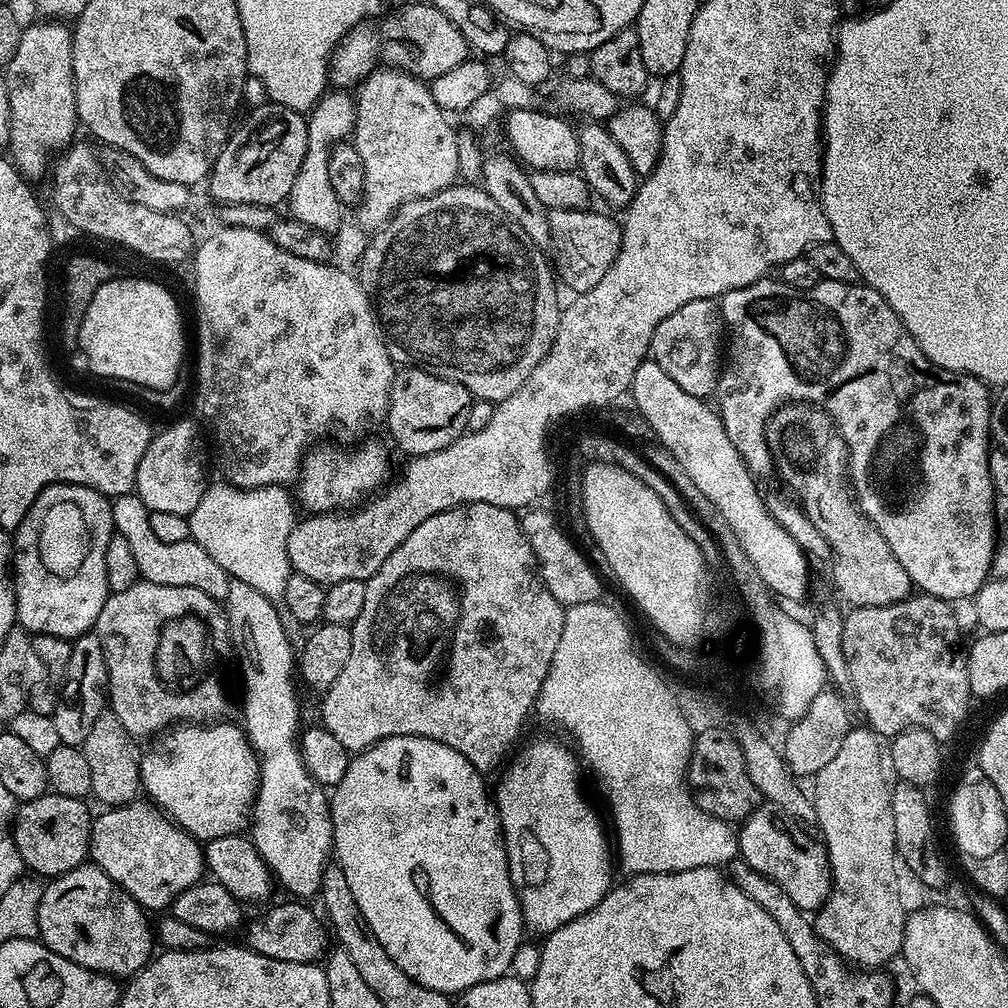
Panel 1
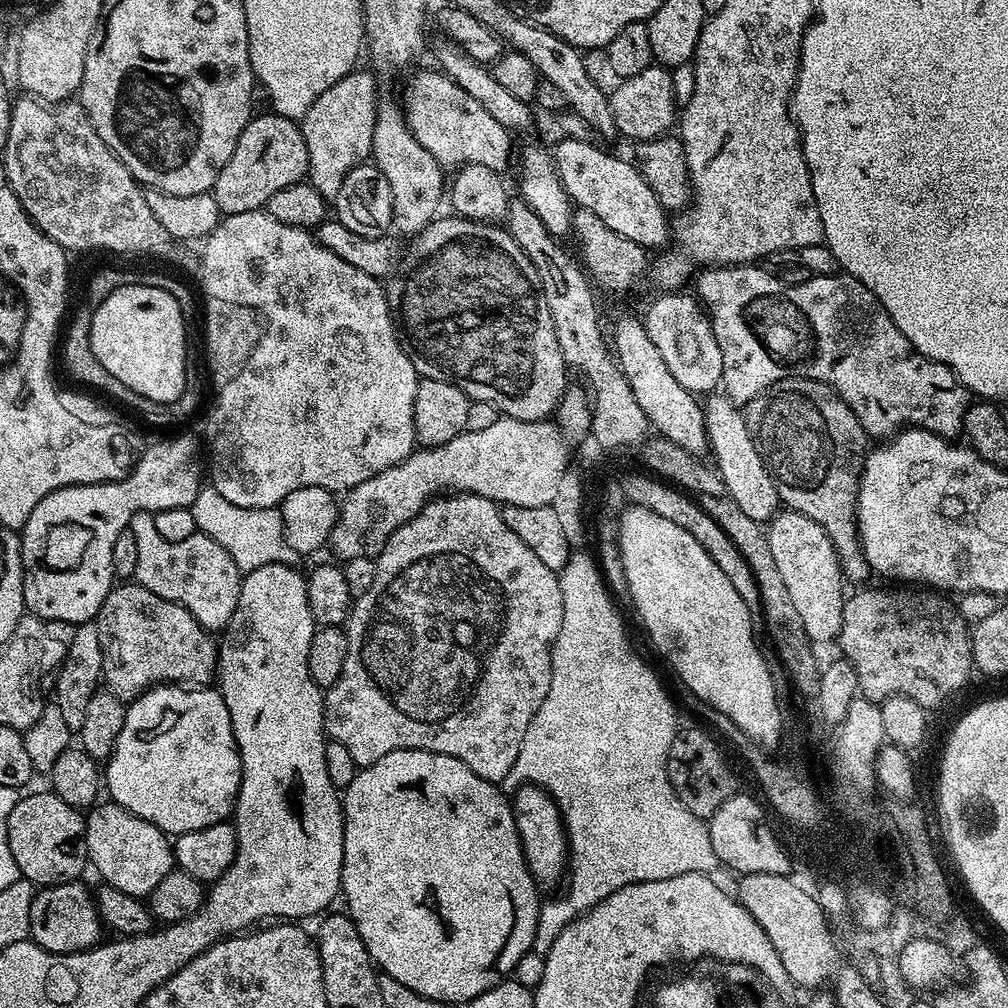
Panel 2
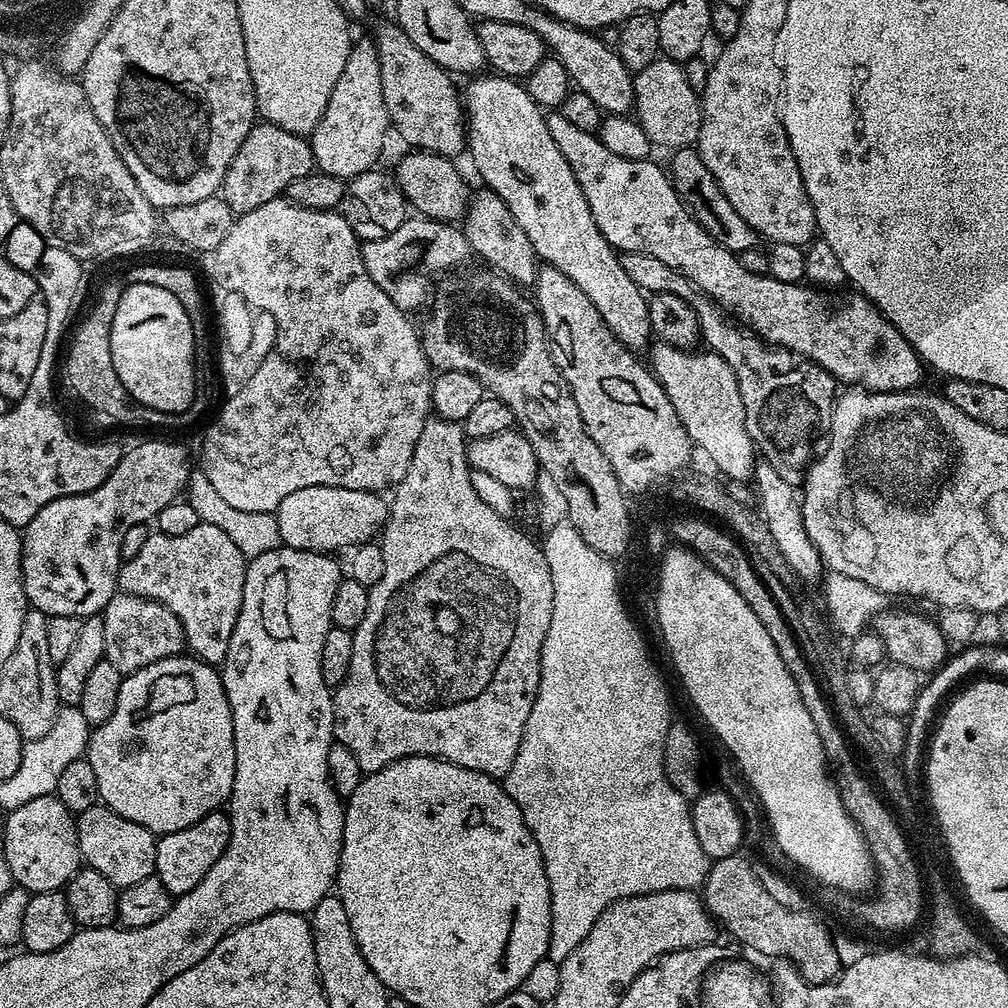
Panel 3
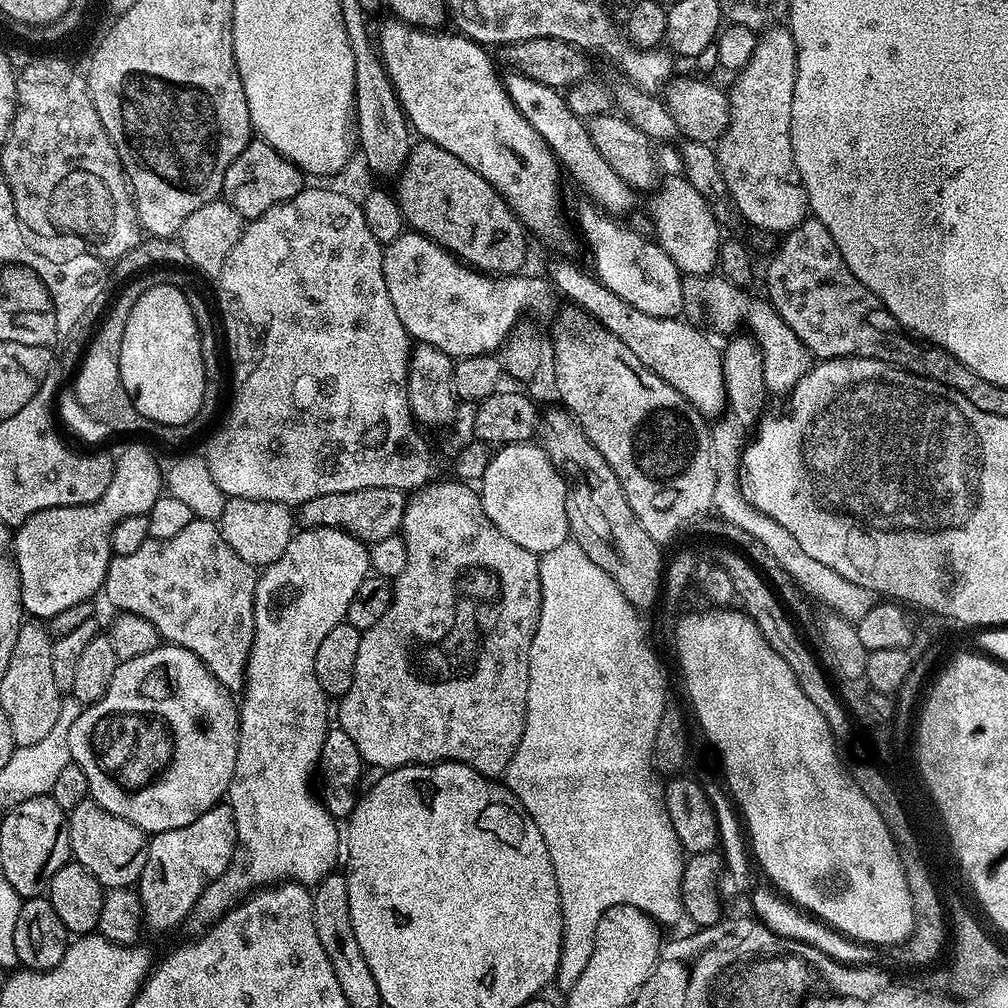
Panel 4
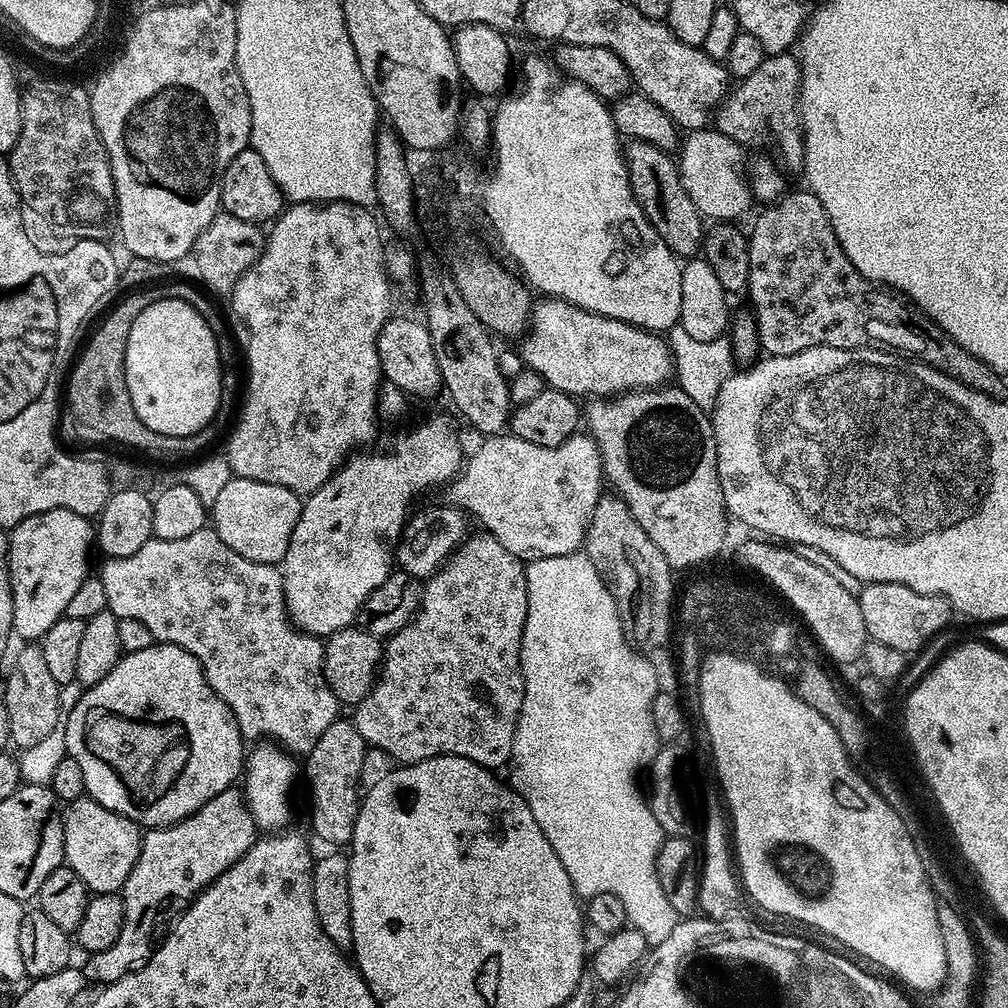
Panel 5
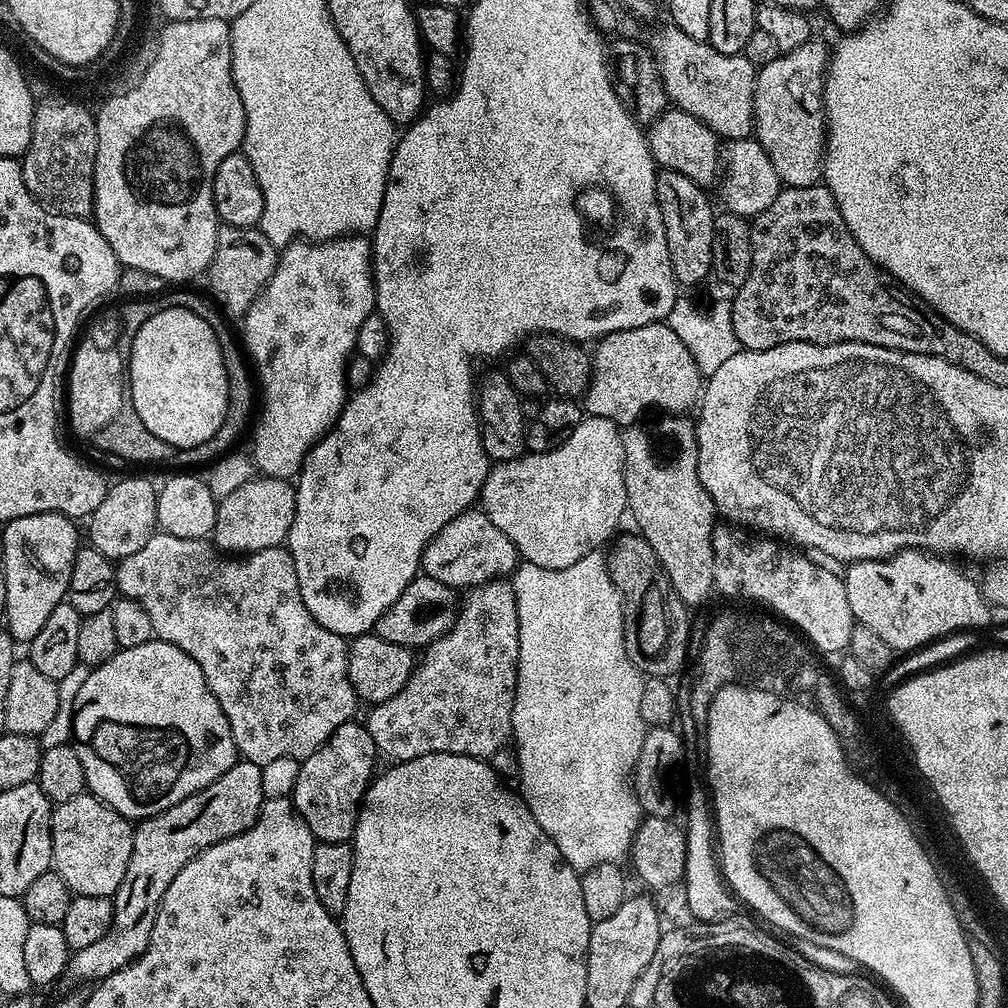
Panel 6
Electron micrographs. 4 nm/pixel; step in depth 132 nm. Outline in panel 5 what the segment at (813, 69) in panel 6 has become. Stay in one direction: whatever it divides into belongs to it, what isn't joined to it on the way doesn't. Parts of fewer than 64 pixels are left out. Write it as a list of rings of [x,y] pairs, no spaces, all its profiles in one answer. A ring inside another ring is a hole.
[[[791,51],[779,52],[777,56],[765,55],[762,66],[754,70],[754,74],[743,77],[742,82],[731,89],[730,95],[720,105],[714,116],[715,127],[726,138],[734,138],[742,146],[748,144],[764,144],[771,138],[776,143],[776,148],[780,151],[779,163],[783,165],[789,173],[799,173],[804,166],[804,130],[800,122],[798,105],[800,102],[800,62]]]

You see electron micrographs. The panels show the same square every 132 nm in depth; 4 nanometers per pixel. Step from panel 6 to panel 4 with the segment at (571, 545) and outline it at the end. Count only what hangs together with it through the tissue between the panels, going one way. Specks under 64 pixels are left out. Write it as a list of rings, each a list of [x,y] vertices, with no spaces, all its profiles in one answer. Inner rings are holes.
[[[529,442],[499,447],[489,457],[478,490],[487,517],[498,530],[518,546],[541,556],[569,539],[568,487],[543,447],[534,445]],[[370,487],[312,498],[299,505],[298,518],[305,527],[341,528],[367,544],[397,535],[403,527],[407,495],[390,487]]]

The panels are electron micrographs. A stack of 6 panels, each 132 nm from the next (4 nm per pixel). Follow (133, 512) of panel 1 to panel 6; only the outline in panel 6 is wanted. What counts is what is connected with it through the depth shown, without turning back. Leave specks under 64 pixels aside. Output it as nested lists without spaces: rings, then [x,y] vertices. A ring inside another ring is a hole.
[[[158,530],[150,538],[150,542],[145,542],[135,554],[130,554],[130,558],[122,558],[118,561],[116,590],[123,599],[138,602],[138,606],[142,606],[146,614],[150,614],[150,626],[155,639],[165,640],[178,646],[186,654],[190,654],[194,662],[198,662],[198,667],[202,670],[214,698],[218,698],[218,706],[222,706],[230,722],[236,751],[243,759],[261,766],[269,766],[268,764],[274,763],[275,760],[284,760],[287,756],[293,762],[305,760],[307,756],[314,754],[314,750],[318,750],[318,746],[326,742],[326,738],[330,738],[330,734],[334,734],[334,730],[338,730],[338,726],[349,723],[355,717],[352,715],[356,712],[358,697],[348,677],[349,641],[326,630],[326,626],[322,626],[316,621],[314,614],[306,610],[306,602],[302,602],[302,590],[298,590],[298,574],[294,570],[294,558],[288,553],[287,547],[267,548],[233,558],[221,552],[211,539],[174,538],[174,534],[166,534]]]

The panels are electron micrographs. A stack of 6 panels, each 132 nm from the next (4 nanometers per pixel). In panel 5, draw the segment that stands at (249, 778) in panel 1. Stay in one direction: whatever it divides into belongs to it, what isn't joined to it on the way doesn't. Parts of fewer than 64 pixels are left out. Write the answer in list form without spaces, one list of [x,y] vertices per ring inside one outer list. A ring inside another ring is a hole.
[[[154,642],[146,650],[121,655],[114,670],[110,670],[102,682],[85,687],[74,710],[66,714],[62,727],[68,747],[67,755],[72,756],[82,769],[85,793],[106,806],[106,810],[114,810],[145,829],[165,828],[194,814],[206,806],[210,798],[218,798],[222,790],[233,787],[241,779],[246,763],[246,741],[230,706],[226,706],[226,702],[214,694],[210,682],[206,682],[206,674],[198,658],[173,644]],[[168,714],[174,714],[186,724],[198,724],[198,762],[200,758],[204,760],[202,780],[194,780],[192,772],[182,774],[182,782],[176,788],[184,798],[176,798],[176,806],[172,804],[174,812],[168,808]]]

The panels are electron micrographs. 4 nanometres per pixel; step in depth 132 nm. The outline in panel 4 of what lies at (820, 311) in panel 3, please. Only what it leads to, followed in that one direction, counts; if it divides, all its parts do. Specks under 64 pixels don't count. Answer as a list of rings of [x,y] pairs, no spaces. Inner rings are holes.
[[[512,70],[509,73],[509,76],[503,77],[503,81],[505,90],[510,94],[510,102],[514,102],[526,122],[530,122],[530,126],[534,126],[534,130],[542,134],[544,141],[552,147],[556,159],[567,171],[568,168],[572,171],[573,176],[593,196],[589,197],[605,213],[624,214],[620,212],[631,206],[634,190],[626,182],[622,182],[622,178],[618,178],[618,174],[614,174],[610,166],[606,166],[606,158],[598,154],[594,142],[588,137],[587,123],[576,116],[574,110],[570,110],[565,93],[558,88],[542,86],[542,82],[534,82],[534,78],[528,78],[521,72]],[[683,175],[667,177],[655,189],[652,198],[652,224],[656,227],[654,239],[660,248],[666,250],[666,254],[670,254],[681,273],[690,276],[715,273],[720,249],[720,240],[718,235],[716,236],[718,221],[706,198]]]

